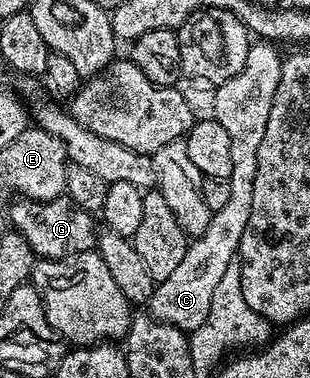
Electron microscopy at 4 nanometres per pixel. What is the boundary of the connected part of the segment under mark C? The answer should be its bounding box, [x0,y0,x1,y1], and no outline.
[146,41,282,332]

